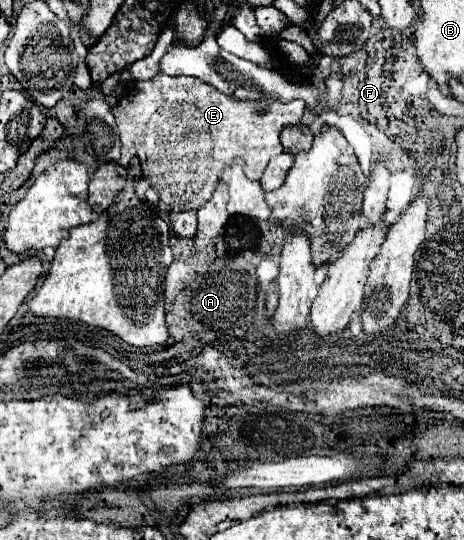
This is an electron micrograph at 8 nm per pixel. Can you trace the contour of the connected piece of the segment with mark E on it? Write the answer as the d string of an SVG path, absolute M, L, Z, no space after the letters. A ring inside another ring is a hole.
M160 74L148 82L128 82L124 88L124 94L120 96L118 106L112 112L118 124L118 136L122 142L120 164L128 168L132 156L138 156L140 166L142 166L142 178L150 182L160 202L164 204L160 206L158 202L156 208L166 210L166 212L184 212L184 210L202 208L212 198L212 192L222 172L228 166L232 166L238 158L244 160L244 174L250 180L260 180L270 158L284 152L282 142L280 142L282 128L298 126L302 122L304 102L294 100L294 102L284 104L284 102L274 100L264 114L256 114L252 102L234 100L198 78Z

